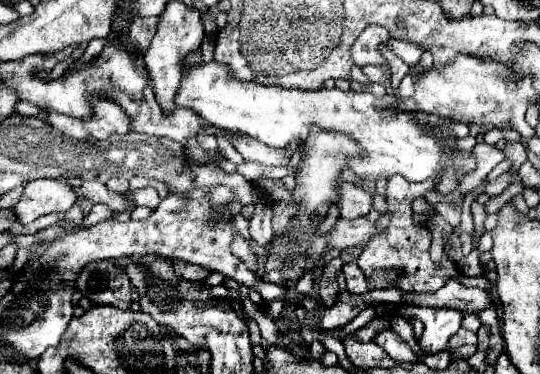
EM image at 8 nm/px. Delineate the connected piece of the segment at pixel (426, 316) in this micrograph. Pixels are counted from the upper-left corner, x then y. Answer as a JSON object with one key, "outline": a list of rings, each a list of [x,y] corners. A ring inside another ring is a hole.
{"outline":[[[402,305],[398,309],[402,317],[418,317],[424,323],[422,333],[422,351],[438,353],[448,347],[448,339],[462,327],[464,313],[460,309],[434,309],[420,305]]]}

